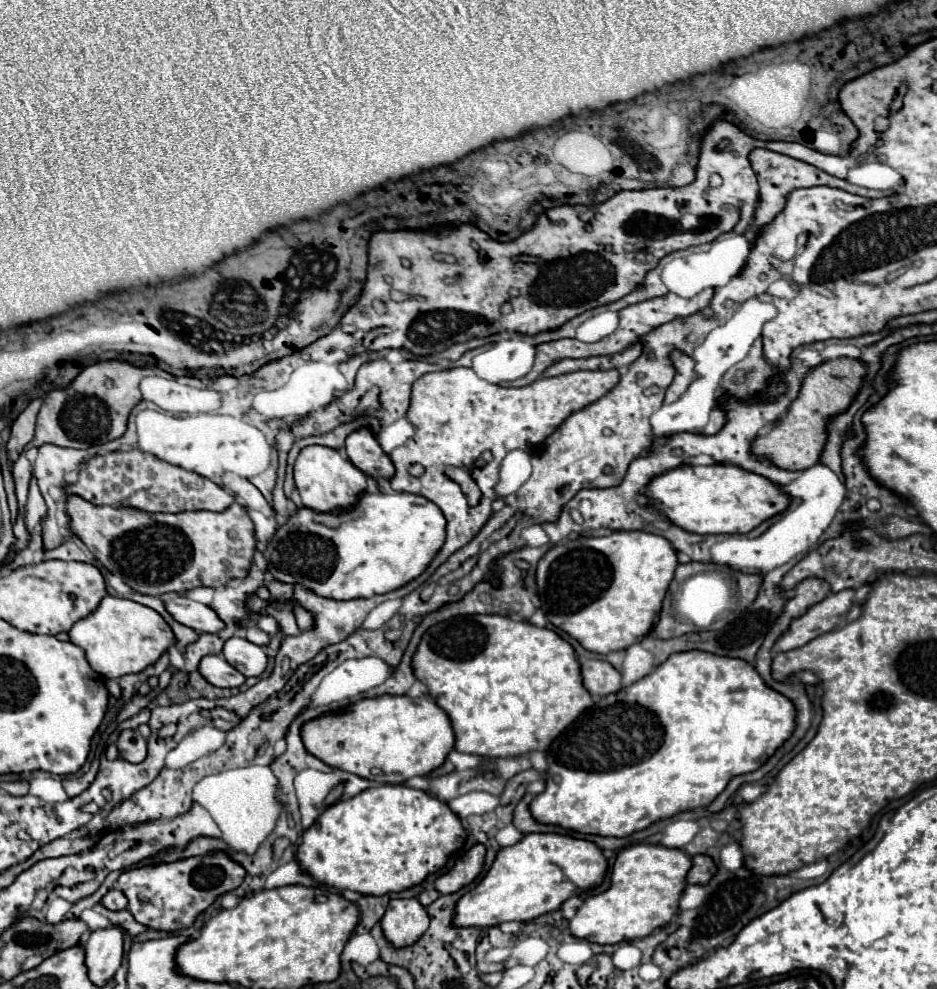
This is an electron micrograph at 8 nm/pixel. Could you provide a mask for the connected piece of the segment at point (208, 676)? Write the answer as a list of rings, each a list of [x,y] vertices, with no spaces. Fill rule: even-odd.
[[[222,655],[204,657],[198,671],[208,683],[216,687],[240,687],[244,683],[244,675],[236,671]]]

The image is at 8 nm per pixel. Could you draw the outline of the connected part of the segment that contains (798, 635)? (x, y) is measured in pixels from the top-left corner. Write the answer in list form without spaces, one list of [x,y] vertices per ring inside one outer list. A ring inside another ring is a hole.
[[[846,589],[840,593],[832,593],[824,601],[810,607],[804,615],[796,617],[790,623],[786,633],[782,633],[776,639],[772,651],[780,653],[780,651],[796,649],[796,647],[806,645],[814,637],[832,631],[840,621],[846,619],[846,615],[852,607],[852,597],[854,597],[854,591]]]

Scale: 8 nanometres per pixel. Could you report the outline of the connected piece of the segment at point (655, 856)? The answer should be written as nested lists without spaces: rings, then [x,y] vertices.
[[[644,843],[622,849],[612,865],[610,887],[582,901],[576,915],[568,919],[570,933],[598,945],[616,945],[650,935],[676,915],[688,869],[690,857],[680,849]]]

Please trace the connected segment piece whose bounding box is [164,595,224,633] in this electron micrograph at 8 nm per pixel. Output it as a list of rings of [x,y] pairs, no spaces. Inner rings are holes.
[[[182,595],[166,599],[164,607],[178,623],[182,623],[186,627],[192,627],[196,633],[204,633],[204,631],[206,633],[216,633],[216,631],[224,629],[224,623],[218,619],[218,615],[208,605],[190,601]]]

